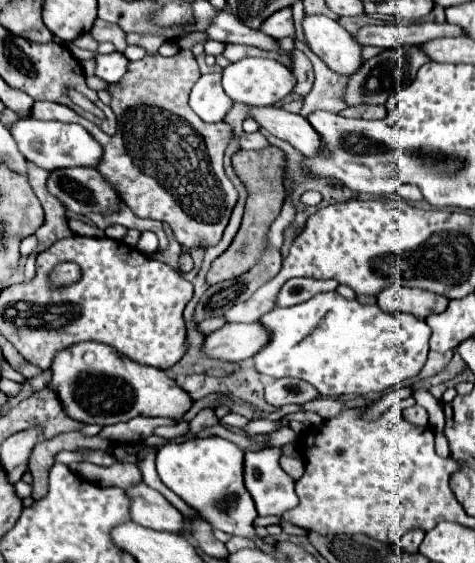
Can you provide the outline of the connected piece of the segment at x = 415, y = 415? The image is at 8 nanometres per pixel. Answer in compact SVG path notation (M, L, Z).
M415 404L413 408L403 410L403 414L411 424L417 424L417 426L427 426L429 424L429 414L427 414L427 410L423 406Z

